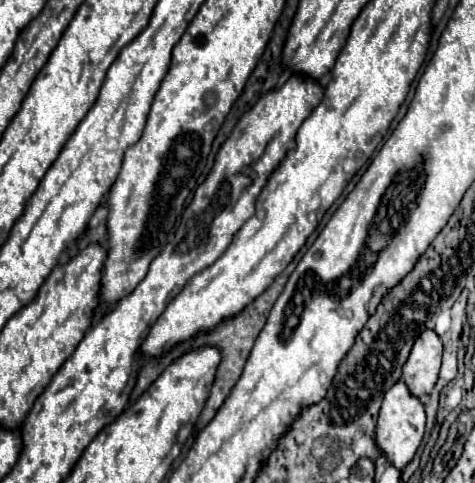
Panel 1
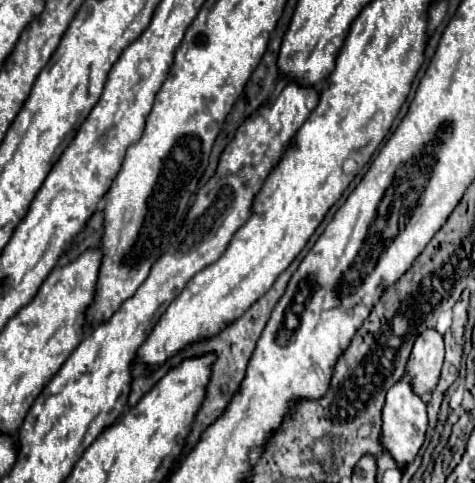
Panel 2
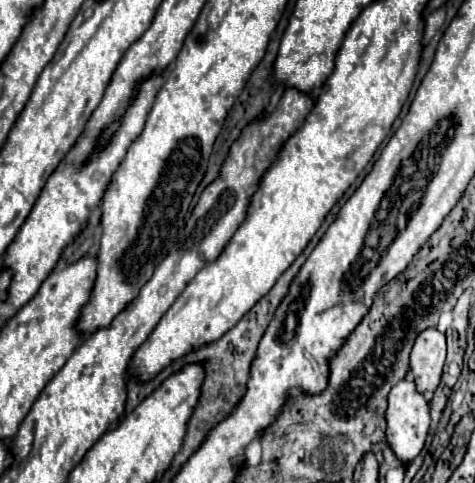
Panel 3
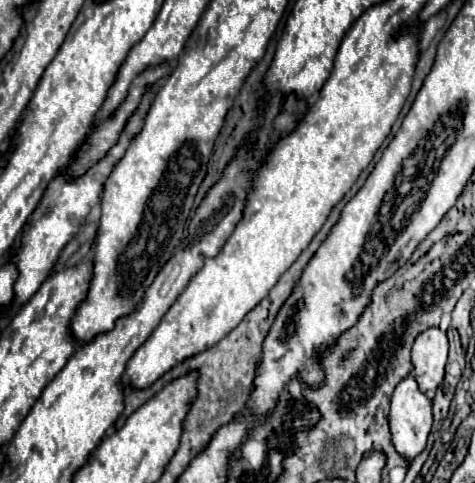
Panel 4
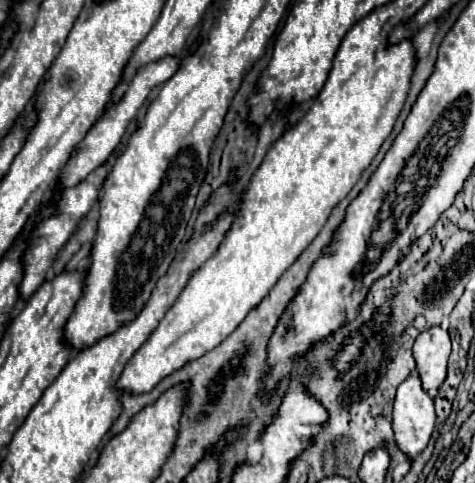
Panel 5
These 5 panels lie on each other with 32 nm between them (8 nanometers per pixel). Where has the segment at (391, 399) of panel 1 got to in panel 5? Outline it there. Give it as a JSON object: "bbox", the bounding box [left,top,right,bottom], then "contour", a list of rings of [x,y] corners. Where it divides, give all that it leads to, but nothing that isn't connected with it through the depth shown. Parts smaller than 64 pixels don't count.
{"bbox":[392,372,436,458],"contour":[[[416,372],[398,386],[392,414],[398,448],[410,458],[416,458],[428,446],[436,426],[434,398],[424,392]]]}

